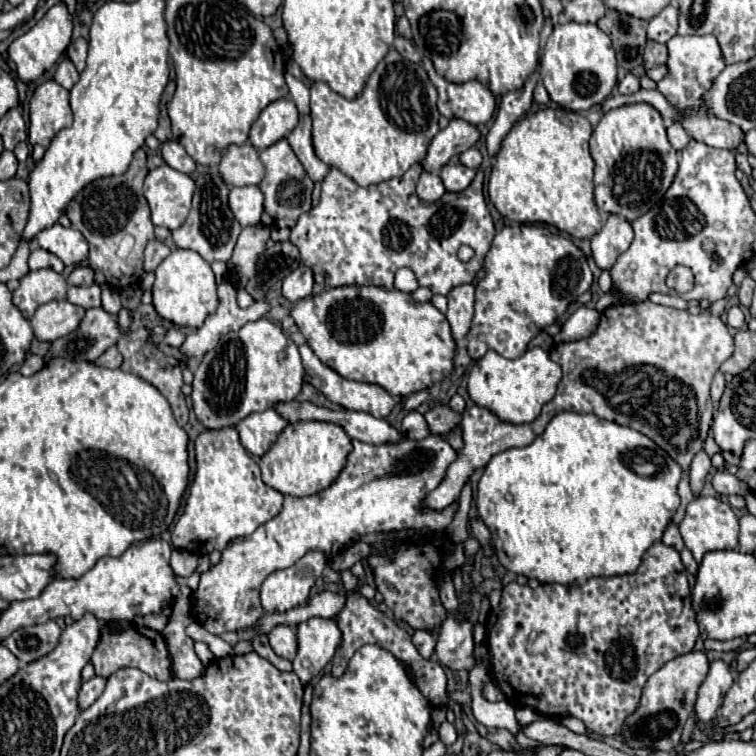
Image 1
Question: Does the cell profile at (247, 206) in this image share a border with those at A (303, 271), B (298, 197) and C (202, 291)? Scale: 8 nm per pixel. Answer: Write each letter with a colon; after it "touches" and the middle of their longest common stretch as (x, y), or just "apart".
A: apart
B: touches (263, 202)
C: apart

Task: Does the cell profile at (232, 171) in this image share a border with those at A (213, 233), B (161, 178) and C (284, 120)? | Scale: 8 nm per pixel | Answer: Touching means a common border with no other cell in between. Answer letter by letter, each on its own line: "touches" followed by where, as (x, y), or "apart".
A: touches (222, 178)
B: apart
C: touches (253, 146)

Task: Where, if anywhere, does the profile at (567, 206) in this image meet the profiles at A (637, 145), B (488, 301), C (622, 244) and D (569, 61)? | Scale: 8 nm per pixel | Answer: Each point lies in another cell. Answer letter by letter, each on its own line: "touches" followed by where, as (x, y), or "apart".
A: touches (593, 171)
B: touches (530, 223)
C: touches (599, 229)
D: touches (572, 110)

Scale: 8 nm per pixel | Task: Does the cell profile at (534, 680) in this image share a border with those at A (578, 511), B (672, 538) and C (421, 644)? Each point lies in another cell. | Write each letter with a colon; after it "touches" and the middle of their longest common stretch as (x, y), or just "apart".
A: touches (603, 576)
B: touches (669, 546)
C: apart

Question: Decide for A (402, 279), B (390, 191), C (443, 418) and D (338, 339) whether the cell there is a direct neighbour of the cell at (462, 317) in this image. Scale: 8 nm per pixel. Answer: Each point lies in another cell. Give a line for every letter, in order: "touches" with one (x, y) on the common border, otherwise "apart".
A: apart
B: touches (459, 285)
C: apart
D: touches (450, 329)

